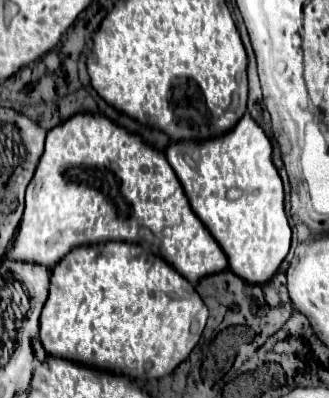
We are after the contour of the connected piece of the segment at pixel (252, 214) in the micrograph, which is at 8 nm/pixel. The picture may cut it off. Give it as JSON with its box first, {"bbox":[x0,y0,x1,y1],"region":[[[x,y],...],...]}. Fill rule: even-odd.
{"bbox":[164,112,290,282],"region":[[[246,112],[226,134],[210,140],[170,142],[164,150],[196,216],[228,256],[228,268],[248,282],[266,282],[290,250],[290,224],[284,212],[284,186],[272,162],[272,142]],[[182,152],[192,160],[186,162]]]}

